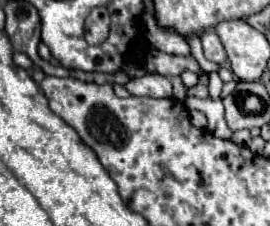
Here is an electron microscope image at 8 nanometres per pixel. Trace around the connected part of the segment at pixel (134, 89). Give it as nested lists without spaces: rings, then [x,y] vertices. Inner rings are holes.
[[[146,73],[142,77],[130,79],[126,85],[128,93],[132,95],[146,95],[146,97],[172,97],[172,83],[158,75],[158,73]]]

